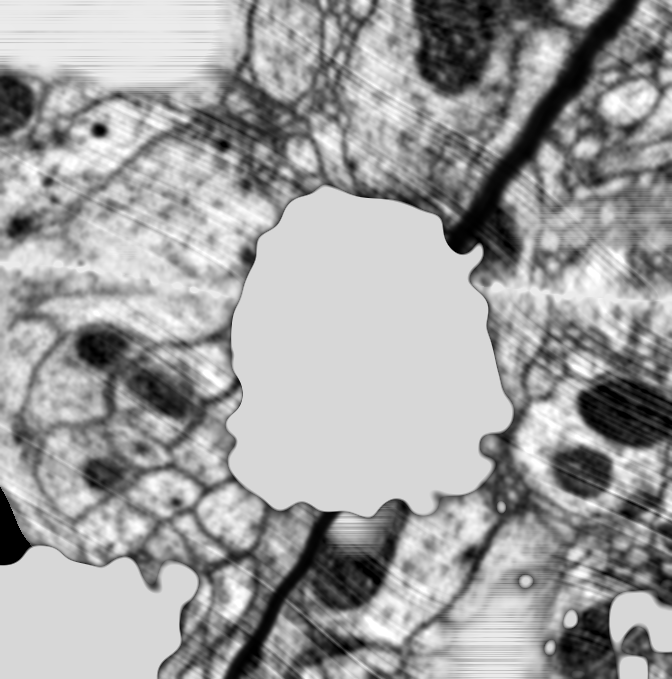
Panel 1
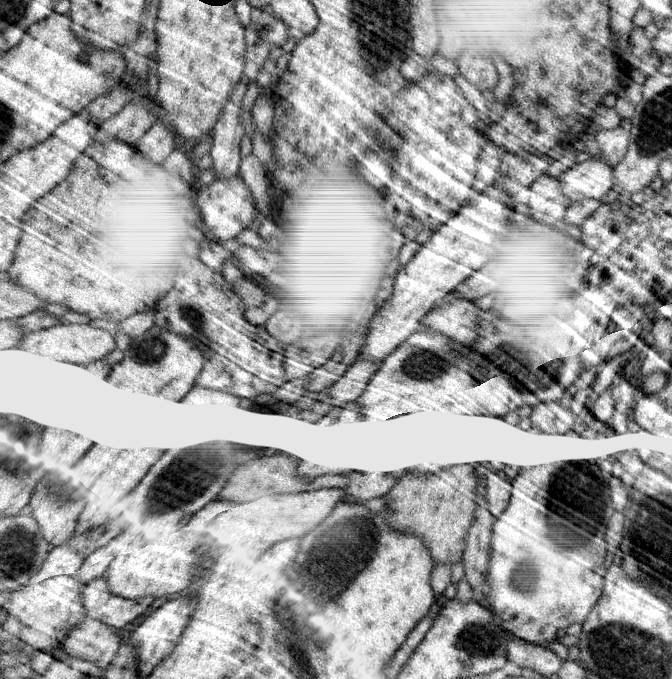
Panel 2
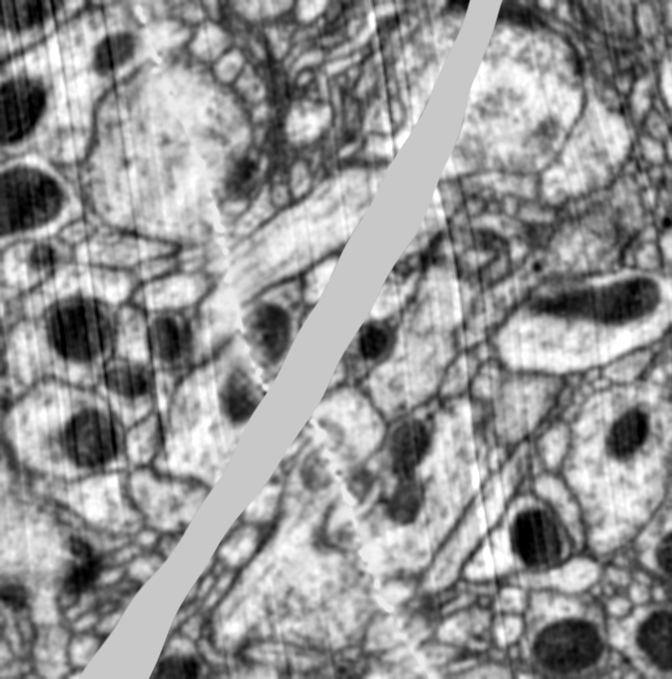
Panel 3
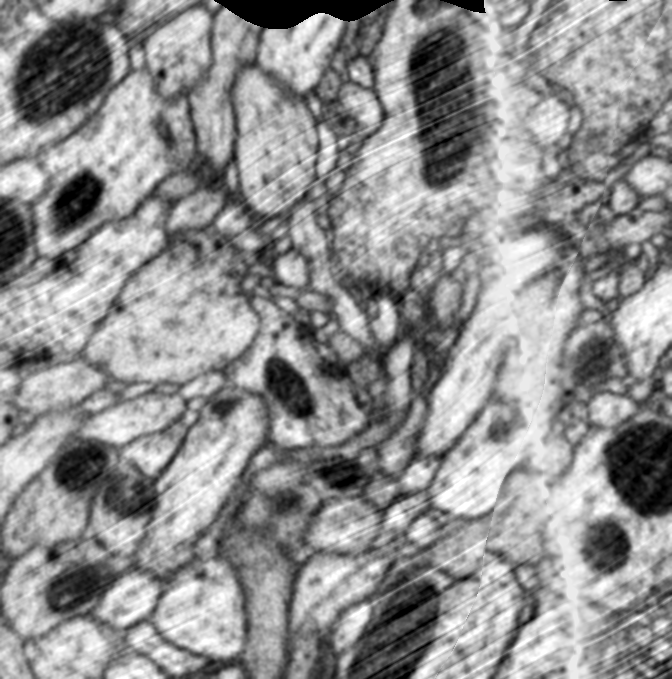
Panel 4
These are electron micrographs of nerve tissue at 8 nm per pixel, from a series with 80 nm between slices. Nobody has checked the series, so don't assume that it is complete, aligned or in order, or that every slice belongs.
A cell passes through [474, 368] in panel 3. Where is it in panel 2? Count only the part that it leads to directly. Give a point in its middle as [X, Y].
[375, 483]

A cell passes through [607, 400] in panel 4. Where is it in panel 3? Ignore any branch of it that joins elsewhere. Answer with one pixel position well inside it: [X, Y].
[627, 370]

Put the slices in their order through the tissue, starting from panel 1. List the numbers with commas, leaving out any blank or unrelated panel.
1, 4, 2, 3

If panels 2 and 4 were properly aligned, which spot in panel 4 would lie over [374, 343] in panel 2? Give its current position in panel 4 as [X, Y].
[456, 401]

